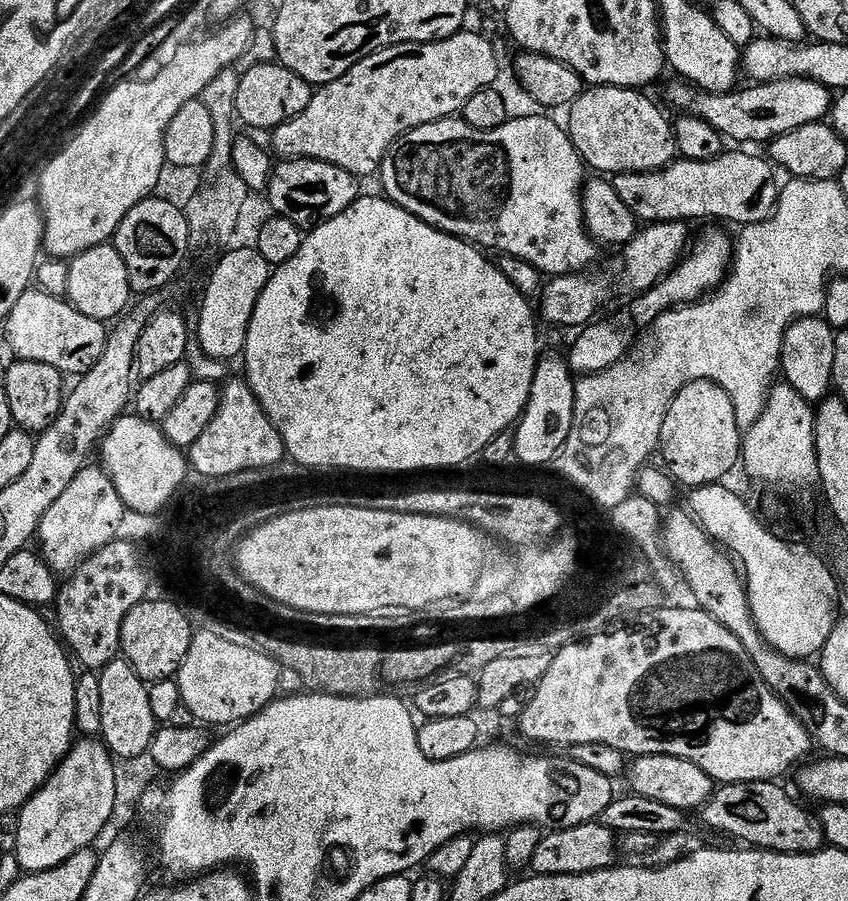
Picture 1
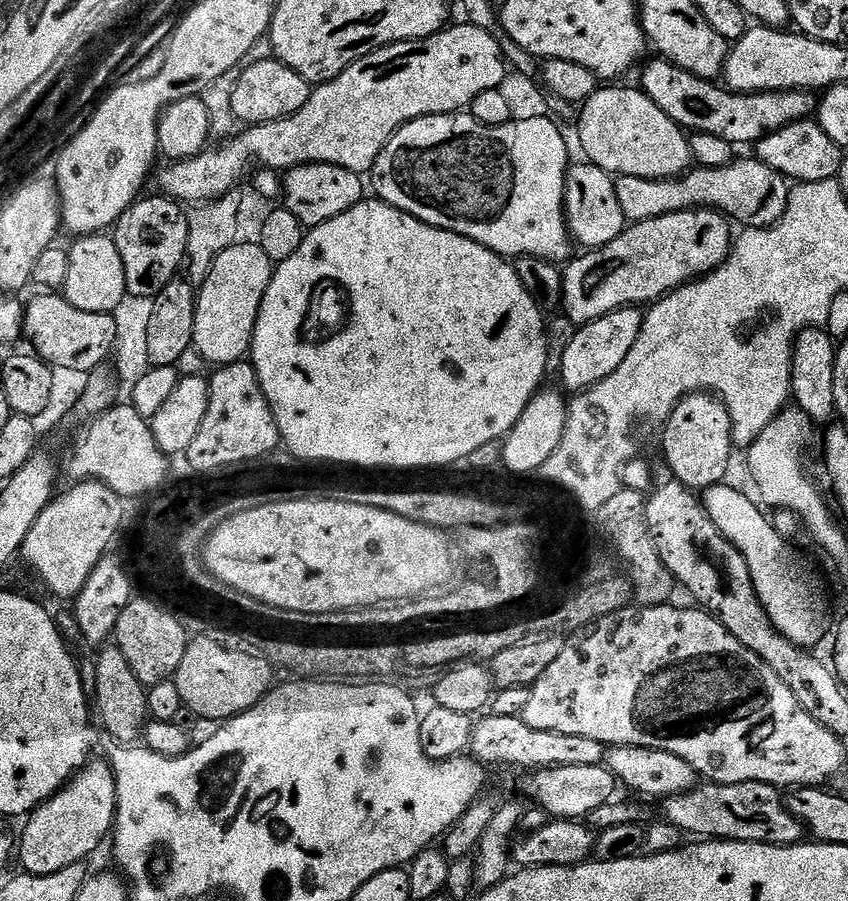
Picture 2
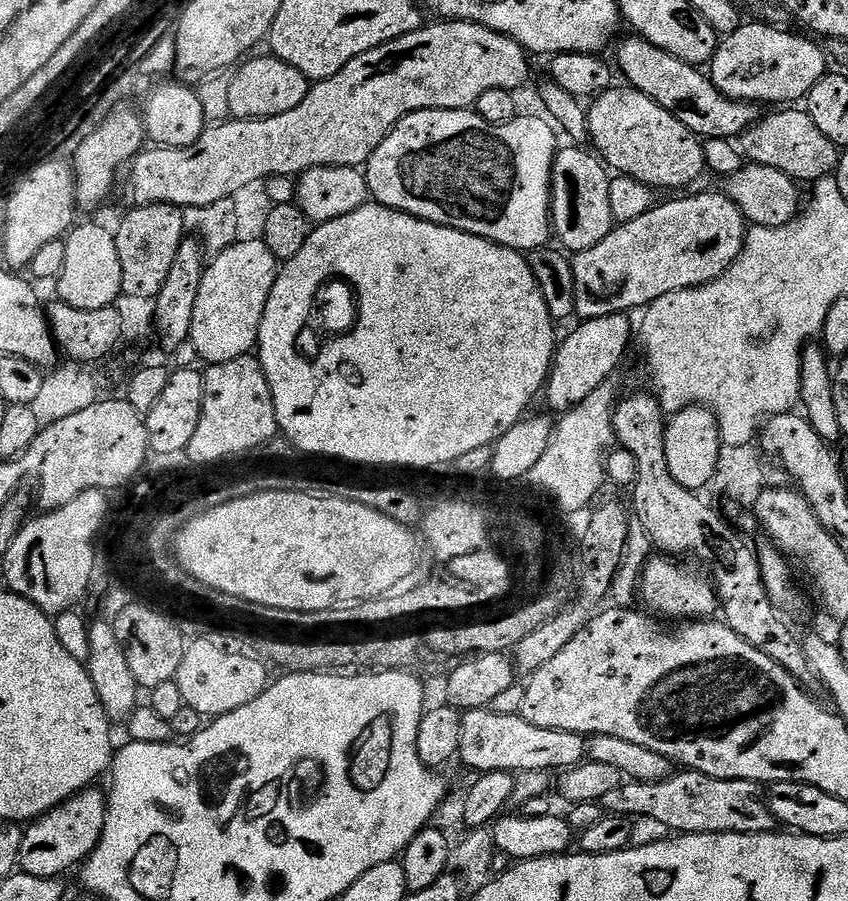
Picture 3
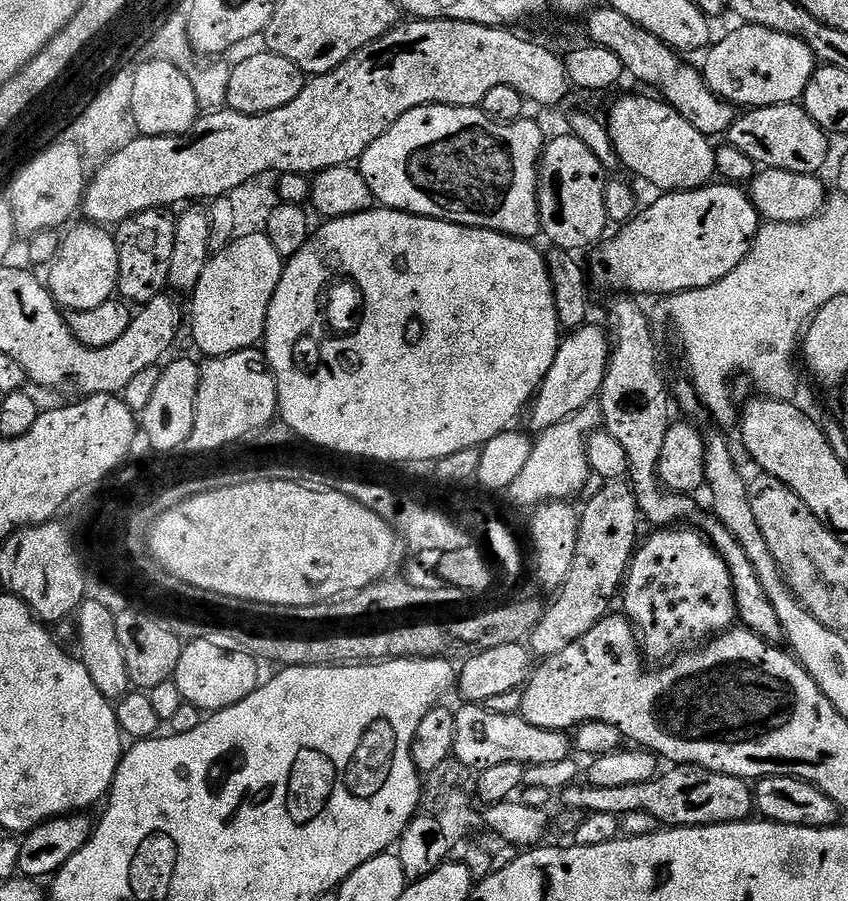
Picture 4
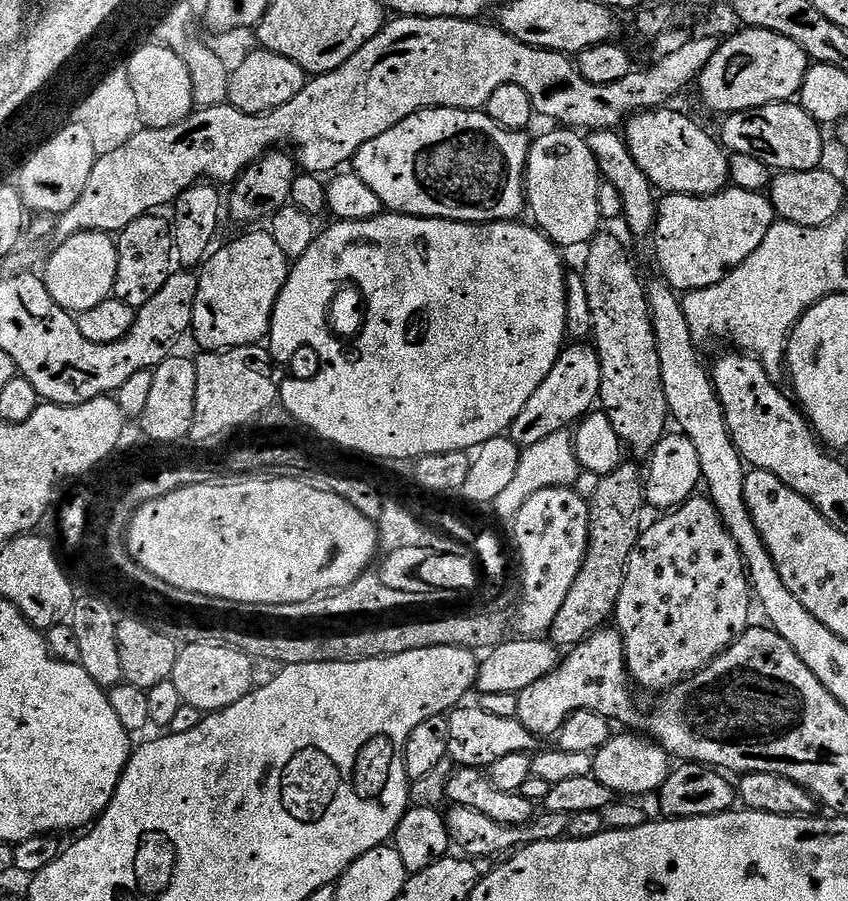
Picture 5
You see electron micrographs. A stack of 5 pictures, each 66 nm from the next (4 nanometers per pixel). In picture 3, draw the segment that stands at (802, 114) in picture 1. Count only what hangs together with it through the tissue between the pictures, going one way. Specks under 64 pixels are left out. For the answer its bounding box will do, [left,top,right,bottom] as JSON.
[615,34,762,140]

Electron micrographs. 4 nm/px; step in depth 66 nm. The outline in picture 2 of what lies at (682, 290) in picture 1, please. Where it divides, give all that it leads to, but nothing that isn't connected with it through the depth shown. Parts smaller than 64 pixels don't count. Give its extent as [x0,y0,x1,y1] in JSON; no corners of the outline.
[559,306,644,394]

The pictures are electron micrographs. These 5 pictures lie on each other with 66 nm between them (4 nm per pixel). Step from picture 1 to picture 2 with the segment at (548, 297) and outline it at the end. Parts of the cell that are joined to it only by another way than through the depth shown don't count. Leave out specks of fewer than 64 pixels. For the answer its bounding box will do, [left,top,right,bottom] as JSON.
[562,208,734,326]

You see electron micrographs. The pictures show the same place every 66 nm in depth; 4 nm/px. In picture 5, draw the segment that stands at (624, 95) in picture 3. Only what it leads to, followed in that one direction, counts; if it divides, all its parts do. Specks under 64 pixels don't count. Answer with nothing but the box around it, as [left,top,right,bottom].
[622,106,729,196]

